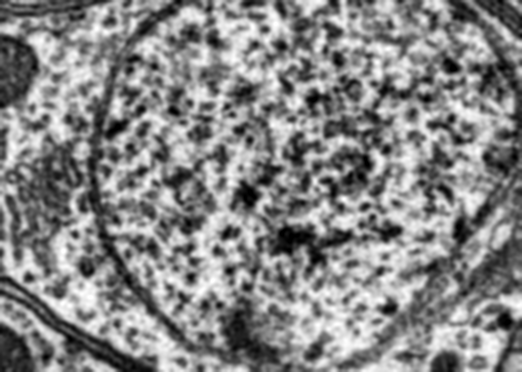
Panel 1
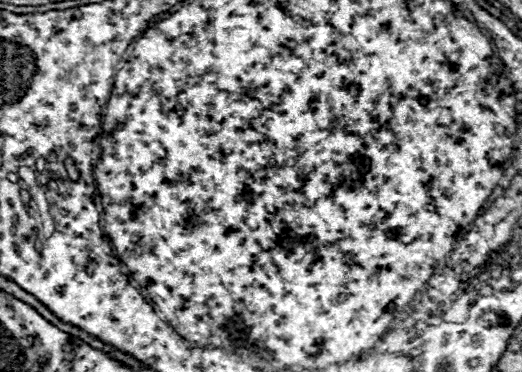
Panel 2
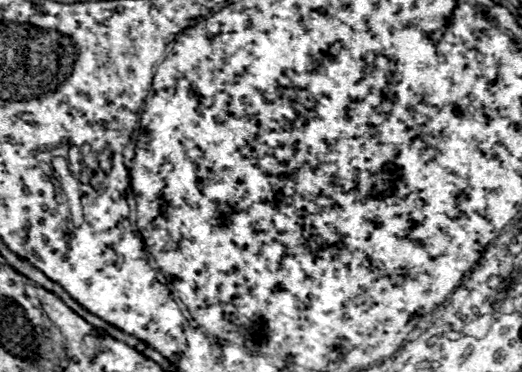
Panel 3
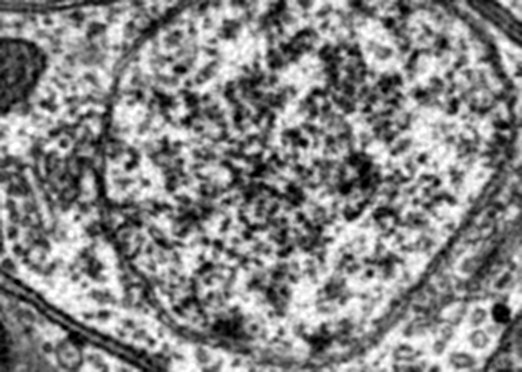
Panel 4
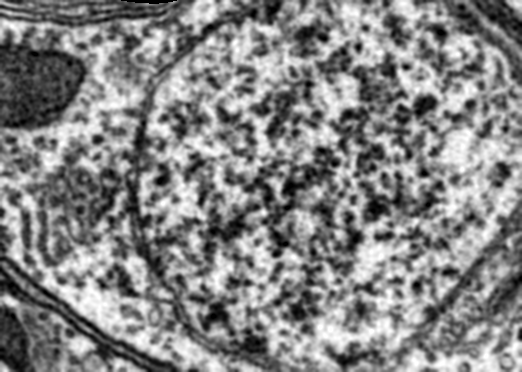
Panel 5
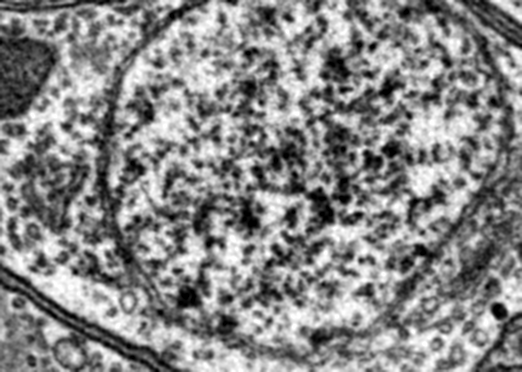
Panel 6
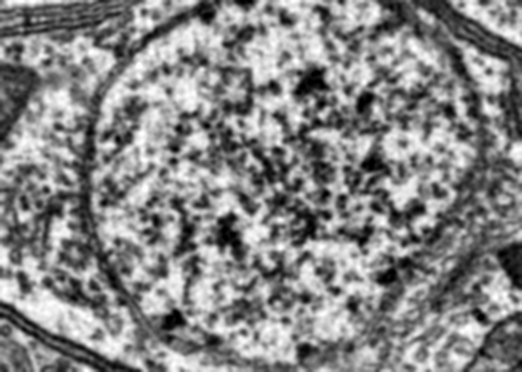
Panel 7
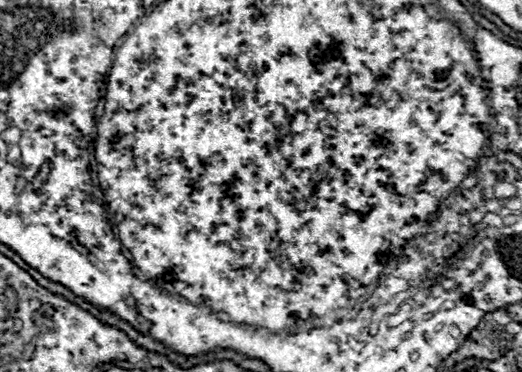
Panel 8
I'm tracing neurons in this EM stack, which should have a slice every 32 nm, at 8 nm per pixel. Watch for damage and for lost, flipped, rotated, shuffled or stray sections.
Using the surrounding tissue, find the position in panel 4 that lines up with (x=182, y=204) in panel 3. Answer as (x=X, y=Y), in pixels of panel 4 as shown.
(x=152, y=207)

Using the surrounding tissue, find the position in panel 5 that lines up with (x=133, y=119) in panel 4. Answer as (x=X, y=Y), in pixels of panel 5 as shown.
(x=166, y=134)

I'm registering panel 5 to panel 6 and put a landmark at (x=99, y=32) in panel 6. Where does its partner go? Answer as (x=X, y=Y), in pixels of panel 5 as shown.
(x=134, y=46)

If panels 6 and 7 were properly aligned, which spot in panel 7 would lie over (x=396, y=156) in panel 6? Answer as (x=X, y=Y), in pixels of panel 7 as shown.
(x=375, y=169)

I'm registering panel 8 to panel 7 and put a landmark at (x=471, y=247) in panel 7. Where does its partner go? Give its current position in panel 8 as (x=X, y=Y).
(x=470, y=234)

